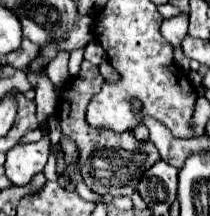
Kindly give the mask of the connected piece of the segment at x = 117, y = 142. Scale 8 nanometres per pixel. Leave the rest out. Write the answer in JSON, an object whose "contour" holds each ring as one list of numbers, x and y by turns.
{"contour":[[82,62,82,70,74,80,68,80,62,86,60,98,58,98,58,118,60,118,60,130,64,136,72,138,78,146,78,164,82,178,86,186,98,194,100,198,110,196,132,196,136,192,136,182,142,178,144,170,148,170,154,162,160,160,160,154,152,142,138,142,132,132,128,134,108,134,106,130,92,130,86,122,86,106,91,98,102,87,102,74,98,72,98,66,90,62]]}

